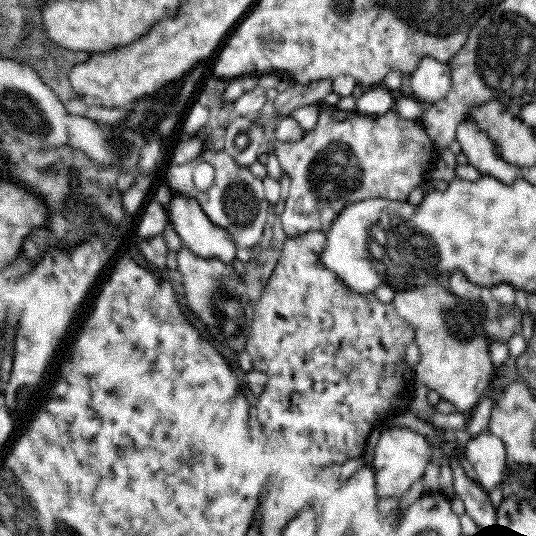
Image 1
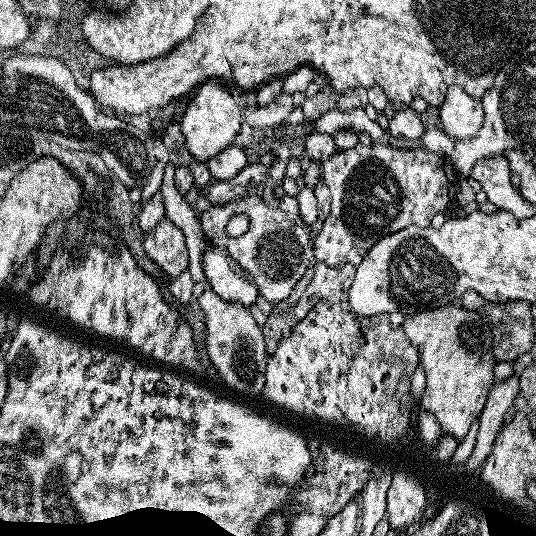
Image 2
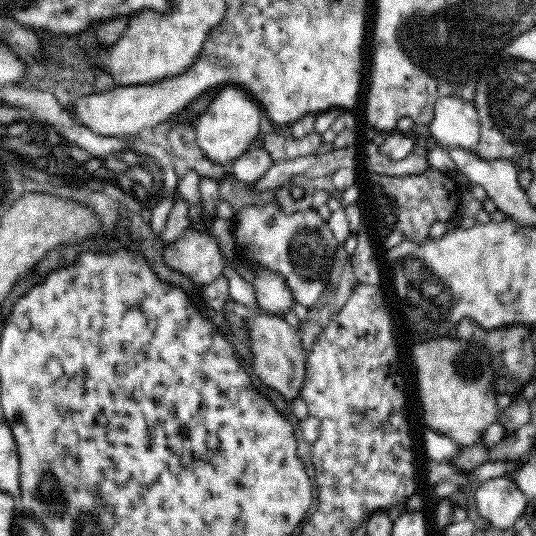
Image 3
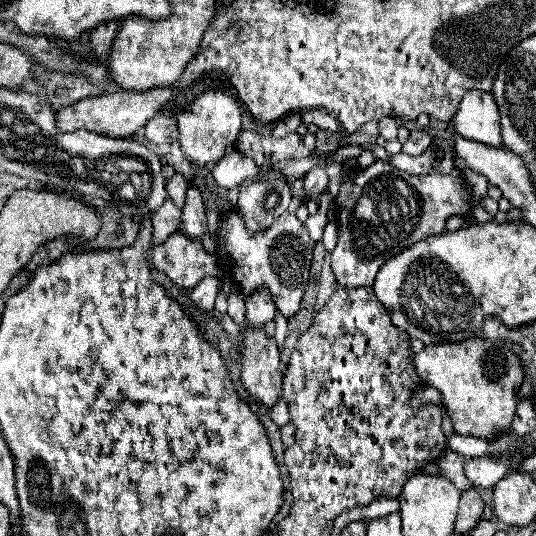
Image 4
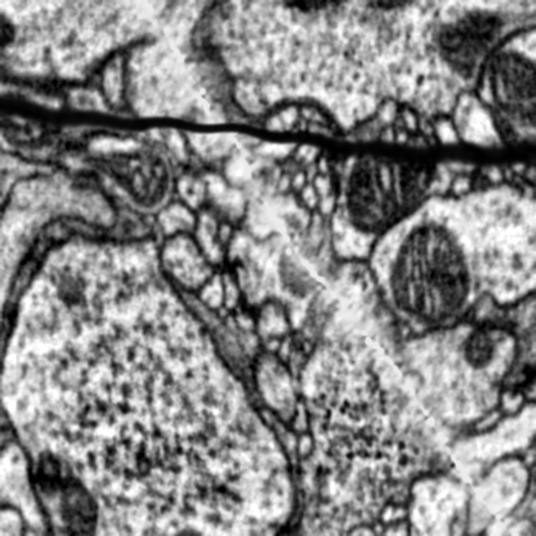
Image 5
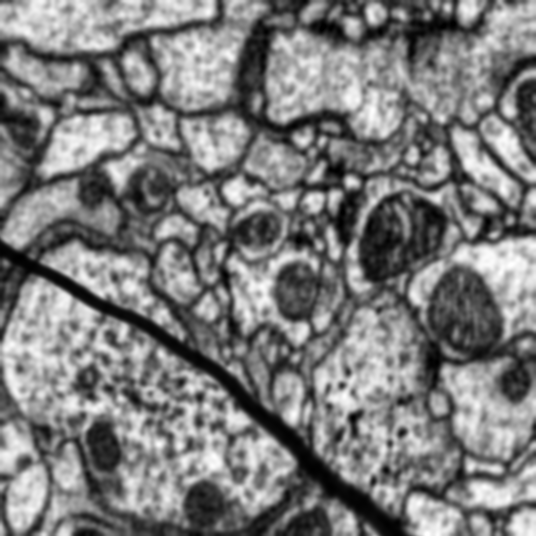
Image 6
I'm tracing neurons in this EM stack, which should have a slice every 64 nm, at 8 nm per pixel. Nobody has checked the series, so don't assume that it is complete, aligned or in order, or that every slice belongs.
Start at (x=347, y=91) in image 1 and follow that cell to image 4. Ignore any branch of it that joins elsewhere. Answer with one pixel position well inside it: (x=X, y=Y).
(x=388, y=127)

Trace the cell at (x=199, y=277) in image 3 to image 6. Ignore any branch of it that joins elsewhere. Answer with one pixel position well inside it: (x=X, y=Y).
(x=174, y=277)

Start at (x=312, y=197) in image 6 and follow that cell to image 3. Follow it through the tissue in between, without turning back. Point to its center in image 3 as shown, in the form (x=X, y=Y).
(x=345, y=178)

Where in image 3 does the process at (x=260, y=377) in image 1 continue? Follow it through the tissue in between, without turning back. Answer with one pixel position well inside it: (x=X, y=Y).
(x=312, y=425)

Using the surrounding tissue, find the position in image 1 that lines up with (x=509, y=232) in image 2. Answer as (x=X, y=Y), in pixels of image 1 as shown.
(x=495, y=201)

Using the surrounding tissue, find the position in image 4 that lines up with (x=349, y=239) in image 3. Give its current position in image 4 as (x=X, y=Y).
(x=326, y=242)

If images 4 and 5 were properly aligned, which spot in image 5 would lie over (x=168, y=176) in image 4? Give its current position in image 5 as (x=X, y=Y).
(x=177, y=177)

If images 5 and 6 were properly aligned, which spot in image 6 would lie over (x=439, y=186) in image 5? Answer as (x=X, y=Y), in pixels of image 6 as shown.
(x=441, y=250)

